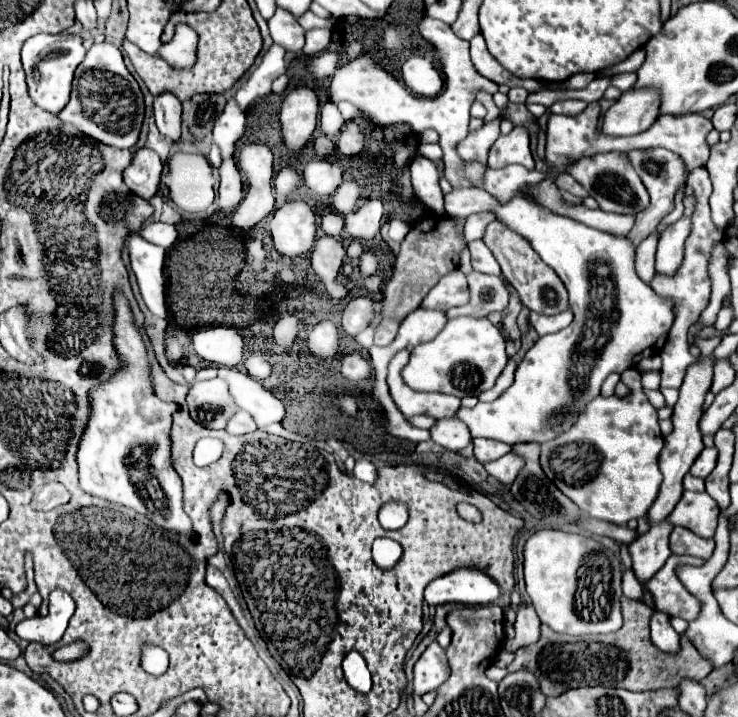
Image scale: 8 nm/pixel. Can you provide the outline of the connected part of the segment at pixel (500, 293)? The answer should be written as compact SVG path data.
M481 272L467 274L471 298L465 306L451 308L447 316L475 316L485 318L489 312L503 312L509 304L509 290L501 276L489 276Z

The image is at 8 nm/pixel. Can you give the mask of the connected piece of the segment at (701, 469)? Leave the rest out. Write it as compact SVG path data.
M703 448L703 452L697 456L697 460L691 466L691 474L699 476L699 478L707 478L711 474L711 470L715 468L715 460L717 460L717 448Z

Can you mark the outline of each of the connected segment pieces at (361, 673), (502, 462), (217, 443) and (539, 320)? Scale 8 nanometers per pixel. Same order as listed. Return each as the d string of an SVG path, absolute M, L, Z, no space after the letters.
M349 652L343 660L343 674L349 682L351 688L359 692L369 692L371 690L371 672L359 652Z
M509 452L509 454L501 456L499 460L493 460L493 462L485 464L485 470L487 470L493 478L497 478L499 482L511 484L511 482L517 478L517 474L521 472L523 466L525 466L525 460L523 460L519 454Z
M201 438L195 446L195 452L193 452L193 460L197 466L209 466L213 464L215 460L221 458L225 450L225 444L217 438Z
M565 310L565 312L557 314L557 316L539 316L535 312L531 312L531 316L529 316L529 322L539 332L539 336L553 334L553 332L565 328L571 320L573 320L573 312L571 310Z

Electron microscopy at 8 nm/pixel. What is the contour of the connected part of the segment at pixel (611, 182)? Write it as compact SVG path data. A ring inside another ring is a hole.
M609 152L609 154L597 154L591 158L581 158L575 164L567 166L567 172L585 186L591 198L599 202L599 208L605 212L617 212L617 214L639 214L649 206L649 194L629 164L627 156L621 152Z

